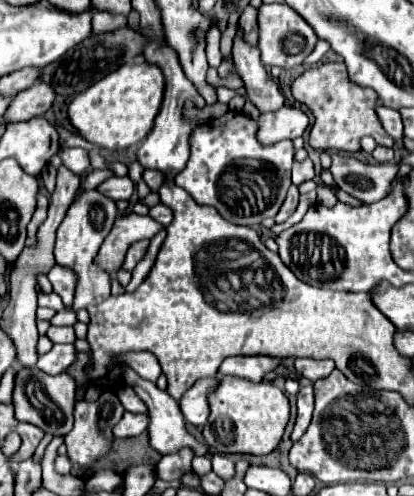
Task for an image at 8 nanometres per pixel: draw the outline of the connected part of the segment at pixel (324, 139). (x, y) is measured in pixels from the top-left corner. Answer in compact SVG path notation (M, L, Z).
M323 63L307 69L291 85L293 97L305 103L313 115L315 125L309 135L309 143L315 149L339 149L339 151L361 151L361 139L373 137L383 147L393 147L393 139L381 127L381 121L375 113L375 91L355 85L347 77L347 67L343 63Z

